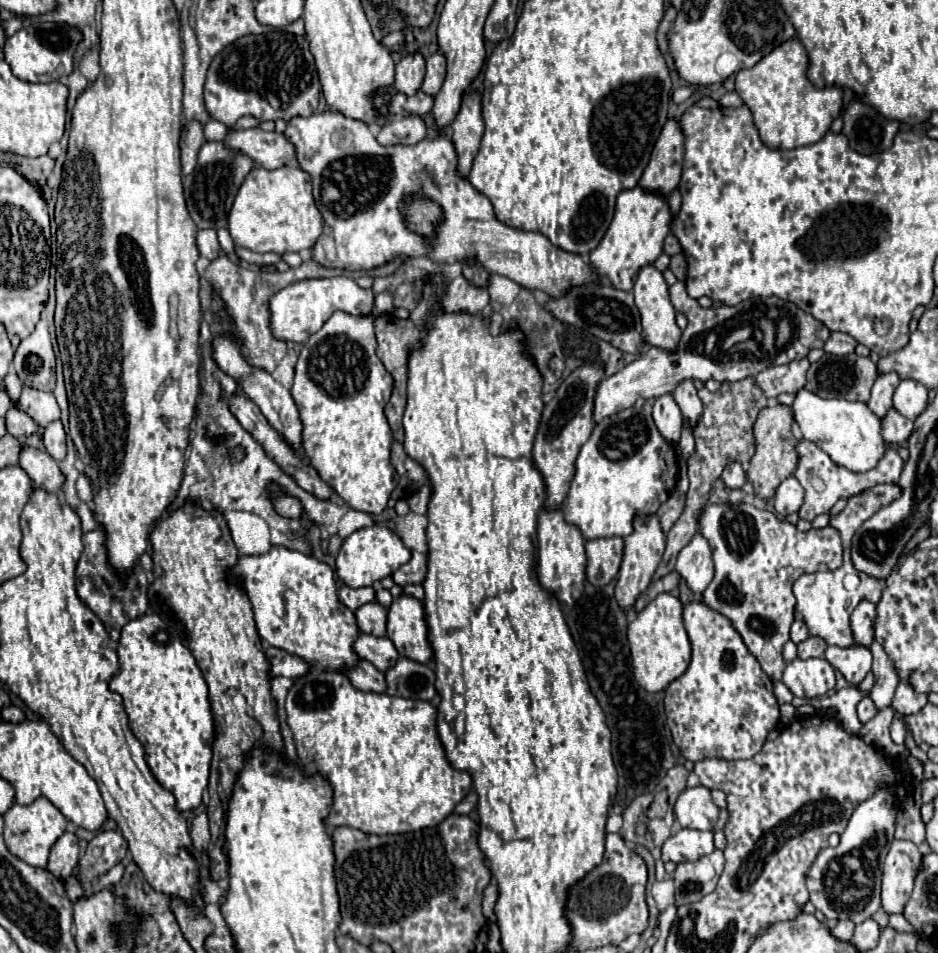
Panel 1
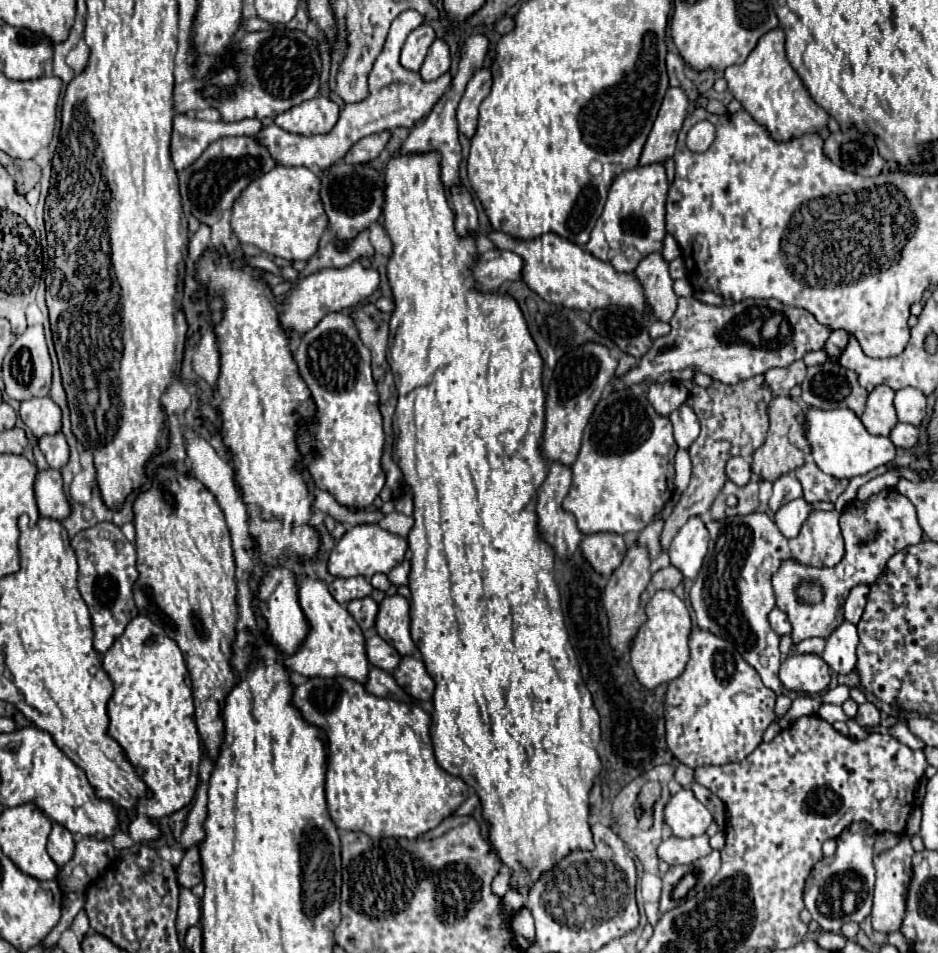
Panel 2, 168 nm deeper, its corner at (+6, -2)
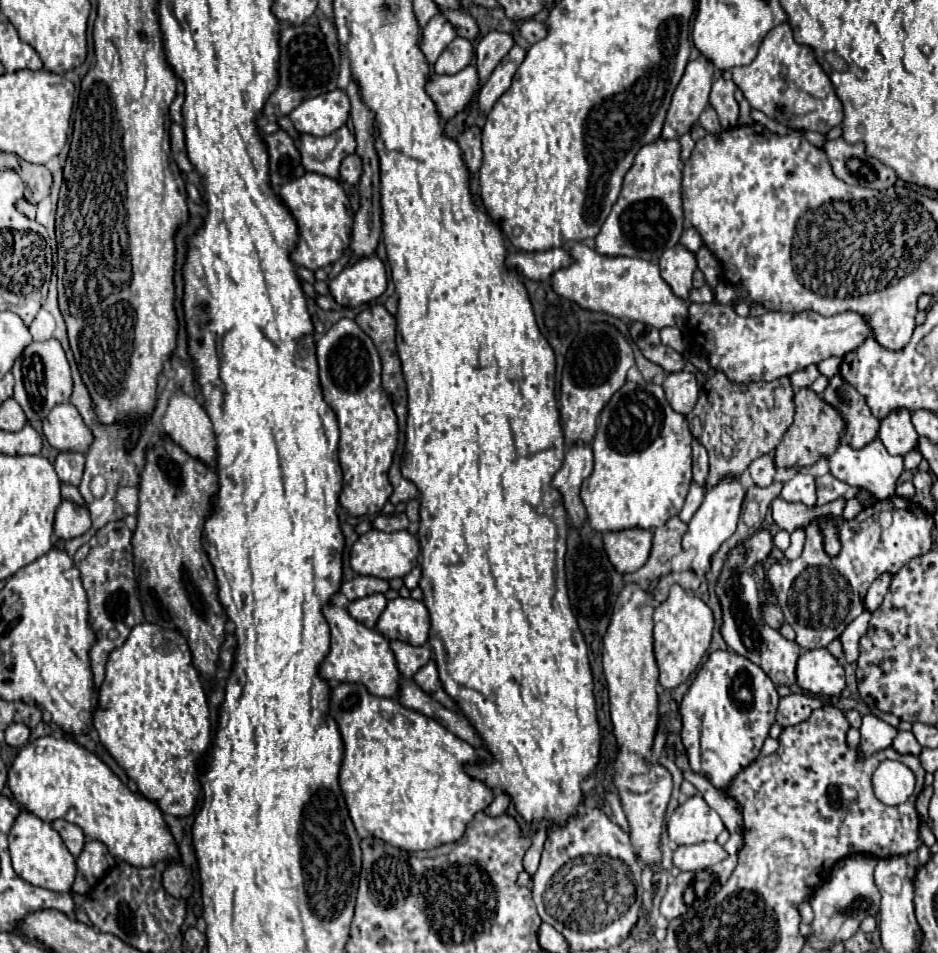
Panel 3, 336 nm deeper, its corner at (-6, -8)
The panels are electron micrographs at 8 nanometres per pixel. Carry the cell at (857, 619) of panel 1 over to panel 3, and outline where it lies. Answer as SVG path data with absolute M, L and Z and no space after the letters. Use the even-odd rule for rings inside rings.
M881 574L869 588L867 596L865 596L865 610L875 612L879 608L879 604L883 602L885 592L889 590L889 582L891 582L891 574Z

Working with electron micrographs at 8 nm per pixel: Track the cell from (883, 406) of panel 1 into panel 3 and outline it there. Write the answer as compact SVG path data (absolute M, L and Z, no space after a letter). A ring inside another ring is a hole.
M899 408L889 412L885 420L881 420L879 434L877 434L887 448L889 454L907 454L917 446L919 434L911 424L911 414L907 408Z

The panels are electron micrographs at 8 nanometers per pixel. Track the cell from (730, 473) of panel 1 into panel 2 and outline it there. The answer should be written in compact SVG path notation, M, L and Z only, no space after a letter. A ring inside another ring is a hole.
M741 456L731 458L731 460L727 462L727 476L729 476L729 480L733 480L737 486L745 486L745 484L751 480L751 476L753 476L751 464L749 464L747 460L743 460Z

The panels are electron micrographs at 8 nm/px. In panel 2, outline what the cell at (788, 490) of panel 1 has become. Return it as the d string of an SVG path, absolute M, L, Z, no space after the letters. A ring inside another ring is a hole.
M793 472L783 474L773 482L773 494L769 498L769 508L773 512L777 512L783 504L787 504L789 500L795 500L799 496L803 496L803 492L801 492L801 484L795 478L795 474Z

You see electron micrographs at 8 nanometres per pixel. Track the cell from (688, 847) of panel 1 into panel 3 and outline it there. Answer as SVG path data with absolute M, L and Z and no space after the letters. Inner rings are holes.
M701 842L693 846L679 846L673 852L673 864L679 870L703 870L725 860L727 852L717 842Z

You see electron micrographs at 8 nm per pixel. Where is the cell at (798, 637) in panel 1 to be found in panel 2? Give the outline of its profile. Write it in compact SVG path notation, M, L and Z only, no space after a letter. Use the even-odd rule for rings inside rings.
M773 608L773 610L769 612L769 624L771 624L771 628L773 628L779 636L789 634L789 620L785 618L785 614L781 614L781 610Z

